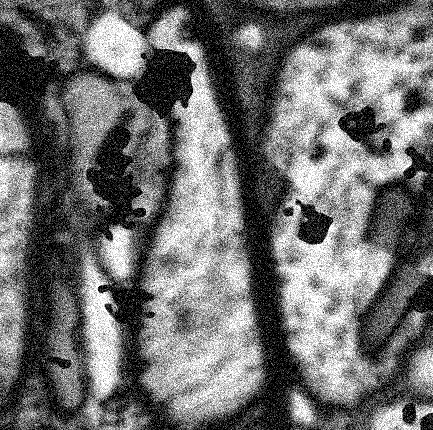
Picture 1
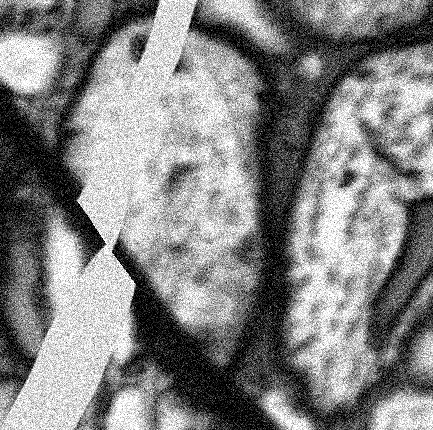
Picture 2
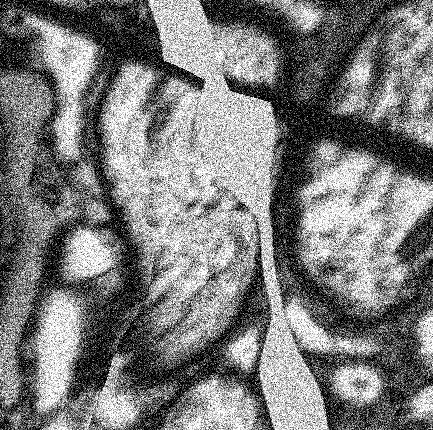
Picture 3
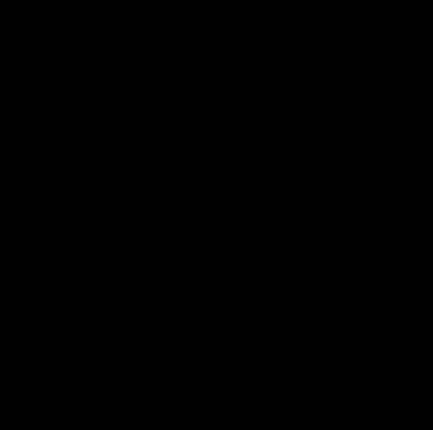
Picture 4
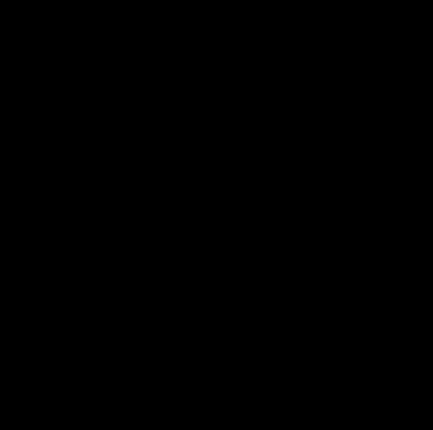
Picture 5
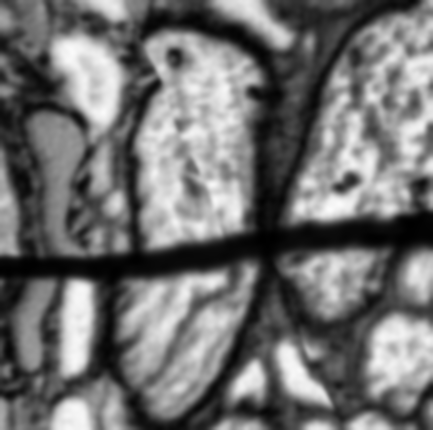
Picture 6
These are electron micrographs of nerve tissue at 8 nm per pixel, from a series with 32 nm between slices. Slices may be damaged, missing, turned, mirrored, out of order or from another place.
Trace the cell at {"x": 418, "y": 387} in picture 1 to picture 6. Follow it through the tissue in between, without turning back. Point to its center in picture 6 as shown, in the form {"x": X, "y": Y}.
{"x": 415, "y": 281}

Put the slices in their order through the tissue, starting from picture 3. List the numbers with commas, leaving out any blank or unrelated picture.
3, 6, 2, 1

